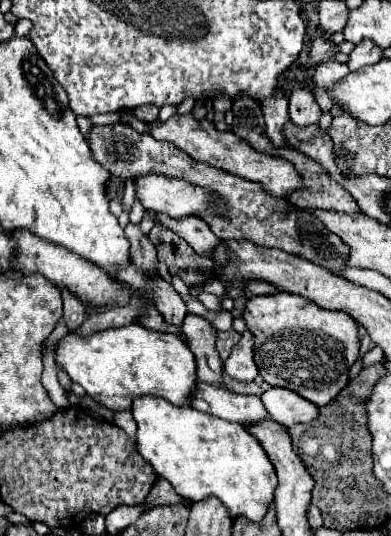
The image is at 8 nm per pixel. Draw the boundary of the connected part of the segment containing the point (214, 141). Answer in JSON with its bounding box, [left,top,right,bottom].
[150,113,302,197]

